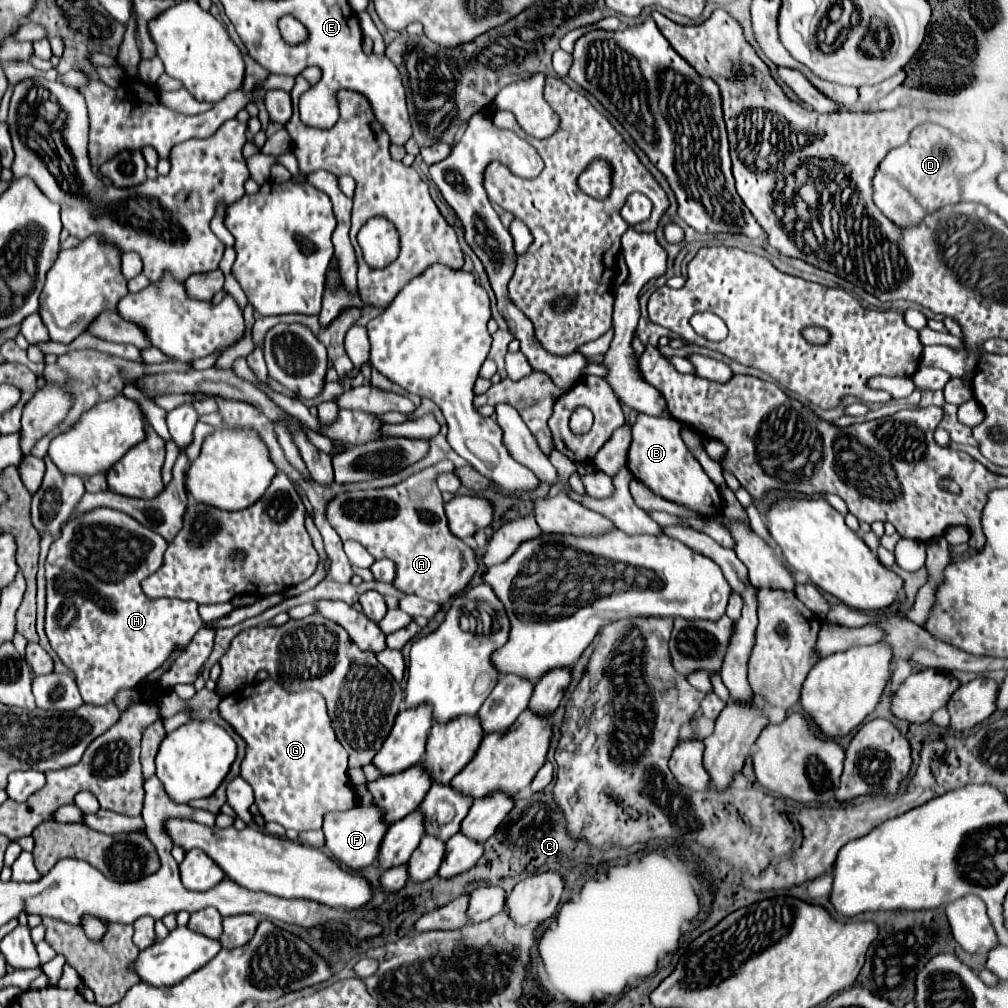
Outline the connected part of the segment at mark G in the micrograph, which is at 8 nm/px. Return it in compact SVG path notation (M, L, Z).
M266 678L222 698L220 714L234 726L234 730L248 744L240 776L252 786L256 806L266 822L276 822L286 828L294 828L296 832L320 830L324 814L342 812L356 806L354 788L346 776L348 754L332 730L322 694L314 690L288 692L272 678Z

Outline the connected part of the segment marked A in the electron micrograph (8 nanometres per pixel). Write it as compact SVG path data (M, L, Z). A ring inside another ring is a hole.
M442 460L396 486L340 492L326 504L326 520L344 542L356 540L376 560L388 558L398 564L396 586L402 592L446 604L468 586L478 568L474 552L460 538L454 538L446 526L444 502L436 486L436 476L452 470L454 464Z

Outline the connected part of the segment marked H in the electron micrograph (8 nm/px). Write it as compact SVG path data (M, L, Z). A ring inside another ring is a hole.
M110 508L90 510L84 516L68 520L62 526L60 536L54 540L54 544L48 552L48 558L46 558L46 624L44 624L44 632L48 636L48 642L50 642L52 650L58 654L58 658L64 662L64 666L68 666L74 672L74 678L78 682L78 688L80 688L80 694L82 694L84 702L88 702L88 704L108 704L108 702L114 700L114 694L118 690L138 686L150 672L158 670L176 650L186 650L186 646L190 644L194 634L204 626L204 622L198 614L198 604L196 602L178 602L178 600L168 600L168 598L150 600L150 598L146 598L146 594L142 594L140 582L144 578L148 578L150 574L154 574L162 566L166 546L168 546L168 542L158 532L142 526L140 522L130 518L128 514L122 514L122 512L116 512L116 510L110 510Z

